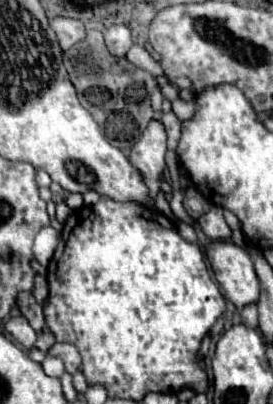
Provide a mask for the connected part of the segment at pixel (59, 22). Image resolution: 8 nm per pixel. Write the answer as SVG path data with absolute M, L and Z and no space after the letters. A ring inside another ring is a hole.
M58 17L50 21L50 27L54 29L58 43L64 51L68 51L72 45L76 45L78 41L84 39L86 31L84 31L84 23L78 19L66 19L66 17Z

